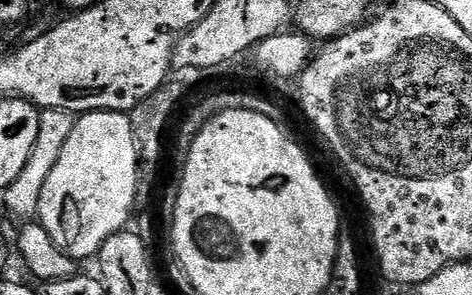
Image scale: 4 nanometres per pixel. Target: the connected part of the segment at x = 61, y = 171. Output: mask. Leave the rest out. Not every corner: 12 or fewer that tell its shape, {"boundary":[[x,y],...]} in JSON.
{"boundary":[[118,110],[84,114],[38,221],[94,259],[133,218],[139,146]]}

